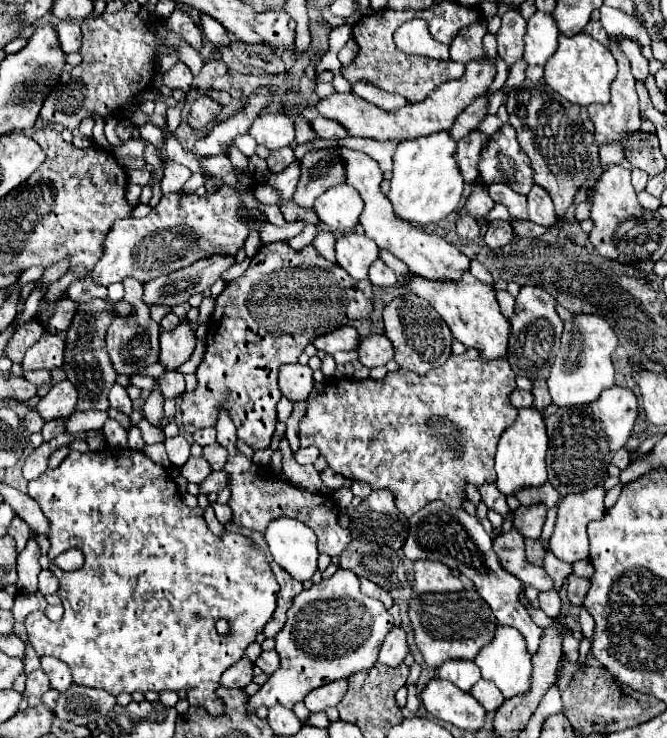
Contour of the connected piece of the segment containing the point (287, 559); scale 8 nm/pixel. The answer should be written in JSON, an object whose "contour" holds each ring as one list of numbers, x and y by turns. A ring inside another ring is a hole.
{"contour":[[281,517,269,523,265,541,273,559,297,581,309,581,317,571,317,537,301,521]]}

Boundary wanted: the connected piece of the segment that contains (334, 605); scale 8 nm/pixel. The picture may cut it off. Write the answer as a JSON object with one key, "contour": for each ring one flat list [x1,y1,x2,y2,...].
{"contour":[[339,569,333,577,301,591,299,597,293,599,293,605,287,611,287,623,275,637,281,665,249,699,249,709,261,705,273,707,277,703,291,709,295,703,303,701,311,689,349,677,361,669,371,669,391,627,393,617,385,605,359,591,357,575]]}

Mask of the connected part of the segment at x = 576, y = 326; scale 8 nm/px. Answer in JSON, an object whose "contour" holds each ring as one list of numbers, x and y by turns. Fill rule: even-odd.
{"contour":[[575,315,571,323,565,323,561,337,561,351,551,367,547,379,553,405,557,407,577,407,597,401,597,397,615,385,615,369,611,355,617,347,617,337,611,325,595,315]]}

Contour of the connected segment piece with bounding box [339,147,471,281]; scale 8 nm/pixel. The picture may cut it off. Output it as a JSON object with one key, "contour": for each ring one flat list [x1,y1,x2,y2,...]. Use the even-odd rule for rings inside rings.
{"contour":[[339,149,339,155,345,161,345,169,347,169,347,183,351,187,355,187,363,201,365,201,365,209,359,217,359,223,365,229,365,235,371,237,379,249,389,251,391,255,395,255,397,259,401,259,409,271,417,277,425,277,429,281,459,281,463,277,463,273,469,271,469,257,463,255,457,247,449,245,445,239,441,239,435,233,423,233,421,229,399,221,393,215,393,205,389,203,389,199,385,197,385,193,381,191,381,181,383,181,383,173,377,165,377,161,373,161,369,155,353,151,353,149]]}

